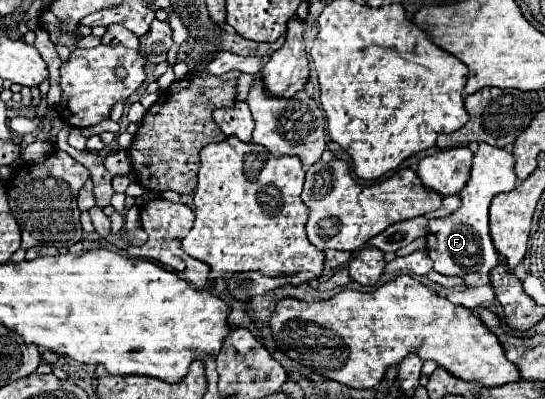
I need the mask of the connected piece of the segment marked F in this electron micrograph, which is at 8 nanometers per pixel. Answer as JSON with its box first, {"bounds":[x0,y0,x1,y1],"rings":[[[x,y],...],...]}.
{"bounds":[428,143,516,287],"rings":[[[480,143],[474,153],[470,183],[460,191],[462,205],[452,215],[442,219],[430,219],[428,227],[428,255],[434,261],[434,271],[442,275],[458,275],[470,287],[488,285],[488,273],[498,265],[498,251],[488,229],[488,207],[494,195],[512,191],[516,187],[514,155],[506,149]]]}

